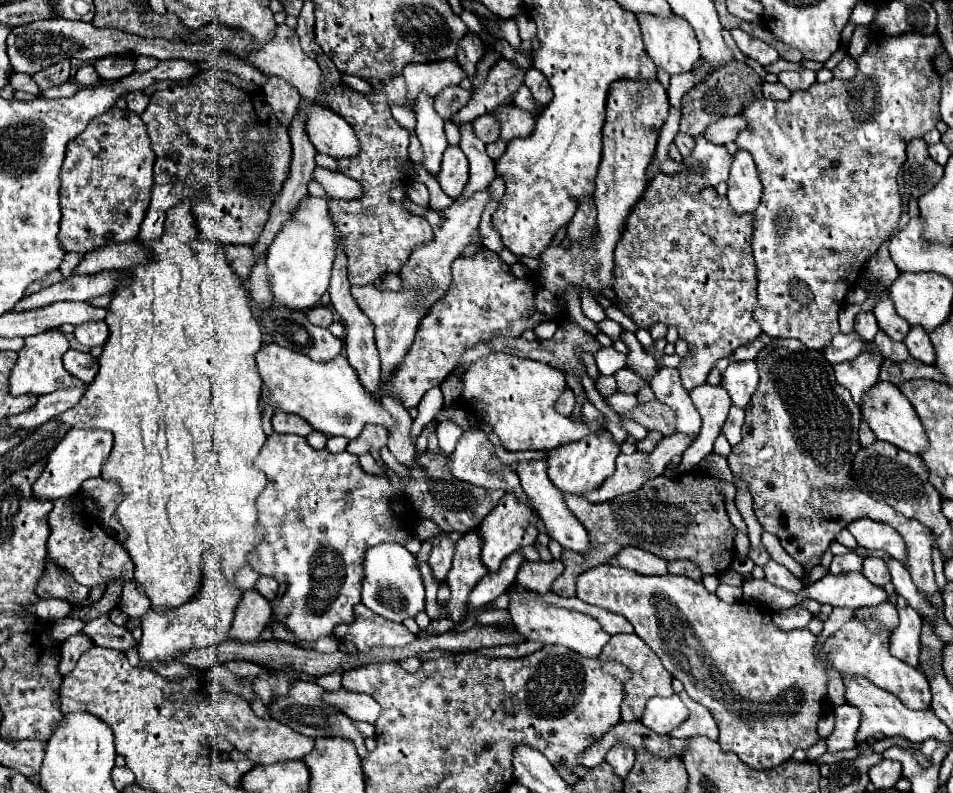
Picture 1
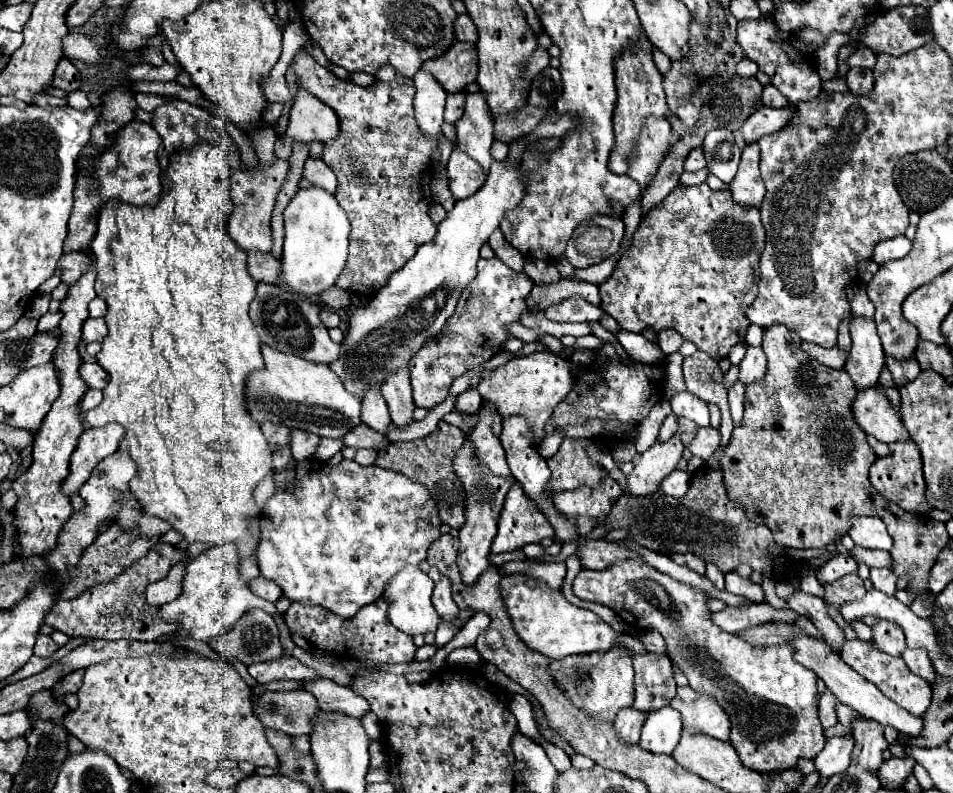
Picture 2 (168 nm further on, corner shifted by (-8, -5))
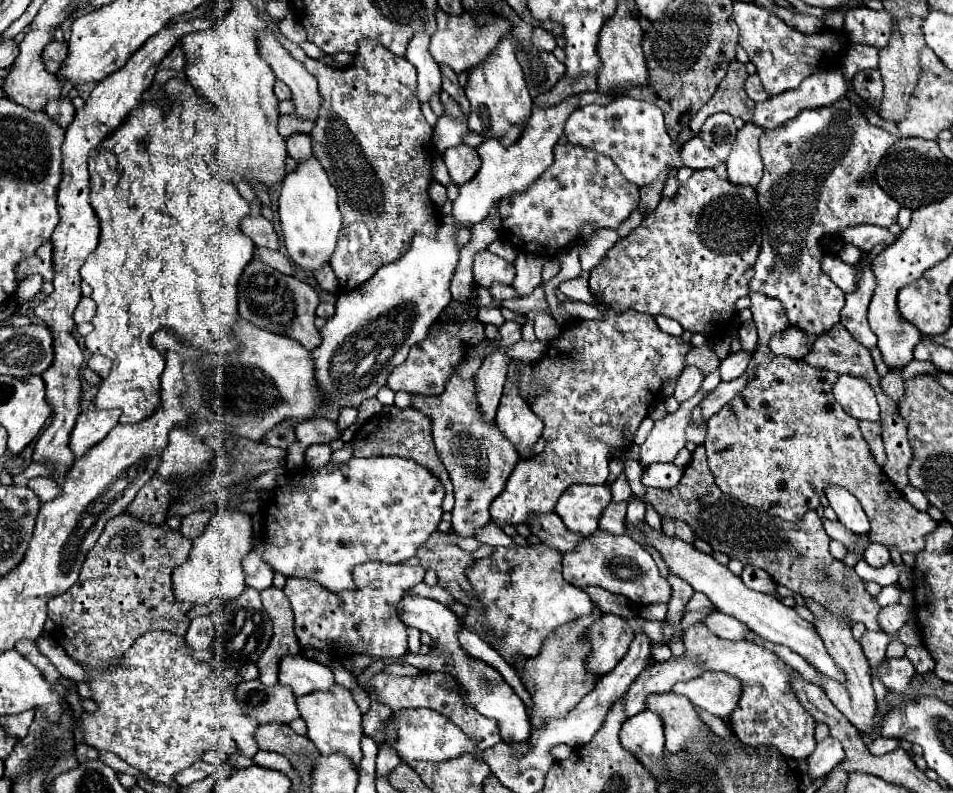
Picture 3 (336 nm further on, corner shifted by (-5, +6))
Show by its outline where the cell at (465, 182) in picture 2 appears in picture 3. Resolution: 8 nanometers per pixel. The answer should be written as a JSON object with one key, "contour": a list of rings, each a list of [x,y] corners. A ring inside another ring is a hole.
{"contour":[[[461,145],[445,151],[445,165],[449,169],[453,183],[463,185],[475,177],[475,173],[481,167],[481,159],[477,155],[477,149],[469,145]]]}

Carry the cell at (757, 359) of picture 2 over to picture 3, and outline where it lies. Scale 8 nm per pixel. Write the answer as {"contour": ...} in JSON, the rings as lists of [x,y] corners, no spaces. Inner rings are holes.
{"contour":[[[753,321],[743,323],[739,329],[739,341],[745,353],[755,353],[757,349],[757,329],[753,327]]]}

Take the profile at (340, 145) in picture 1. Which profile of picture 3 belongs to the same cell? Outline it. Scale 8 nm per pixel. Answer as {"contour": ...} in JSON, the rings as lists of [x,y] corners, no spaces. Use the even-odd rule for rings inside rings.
{"contour":[[[269,29],[259,37],[259,49],[263,59],[271,63],[275,77],[291,89],[295,115],[299,119],[315,121],[323,105],[323,97],[319,95],[319,89],[317,89],[317,79],[277,43],[277,39]]]}

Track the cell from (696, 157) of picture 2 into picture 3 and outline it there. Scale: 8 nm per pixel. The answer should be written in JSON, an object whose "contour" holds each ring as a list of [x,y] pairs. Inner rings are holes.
{"contour":[[[699,137],[689,139],[681,147],[681,159],[683,159],[683,165],[691,167],[691,169],[705,169],[705,167],[719,165],[719,159],[703,145],[703,141]]]}

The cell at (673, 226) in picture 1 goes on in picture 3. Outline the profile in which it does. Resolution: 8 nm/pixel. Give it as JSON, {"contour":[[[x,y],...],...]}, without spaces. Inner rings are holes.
{"contour":[[[699,169],[695,171],[689,181],[685,185],[679,187],[679,191],[673,195],[673,197],[663,197],[661,203],[657,205],[657,209],[653,213],[649,213],[641,225],[637,229],[633,229],[625,239],[617,241],[615,247],[607,253],[607,257],[603,259],[601,265],[597,265],[593,271],[591,271],[591,279],[589,279],[589,289],[591,293],[603,303],[607,305],[609,309],[613,311],[629,311],[629,309],[635,309],[635,311],[641,311],[641,313],[649,313],[649,315],[665,315],[665,317],[671,317],[675,321],[681,323],[681,327],[685,331],[691,331],[691,333],[701,333],[701,335],[707,335],[711,337],[713,333],[717,333],[717,329],[721,327],[721,322],[729,323],[733,320],[736,308],[735,303],[741,295],[747,295],[749,293],[749,279],[753,275],[753,265],[755,265],[755,259],[757,259],[757,253],[759,253],[759,247],[761,247],[761,213],[759,213],[759,205],[757,205],[757,195],[755,195],[755,189],[753,187],[741,187],[741,185],[733,185],[729,181],[723,181],[715,175],[713,169]]]}

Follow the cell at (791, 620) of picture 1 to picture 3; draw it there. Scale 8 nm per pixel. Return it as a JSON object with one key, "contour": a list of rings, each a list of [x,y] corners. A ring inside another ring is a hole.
{"contour":[[[715,611],[709,617],[705,617],[703,623],[713,633],[717,633],[717,637],[721,637],[721,639],[733,639],[733,641],[737,641],[737,639],[743,639],[749,633],[749,627],[745,623],[729,617],[729,615],[721,613],[721,611]]]}

